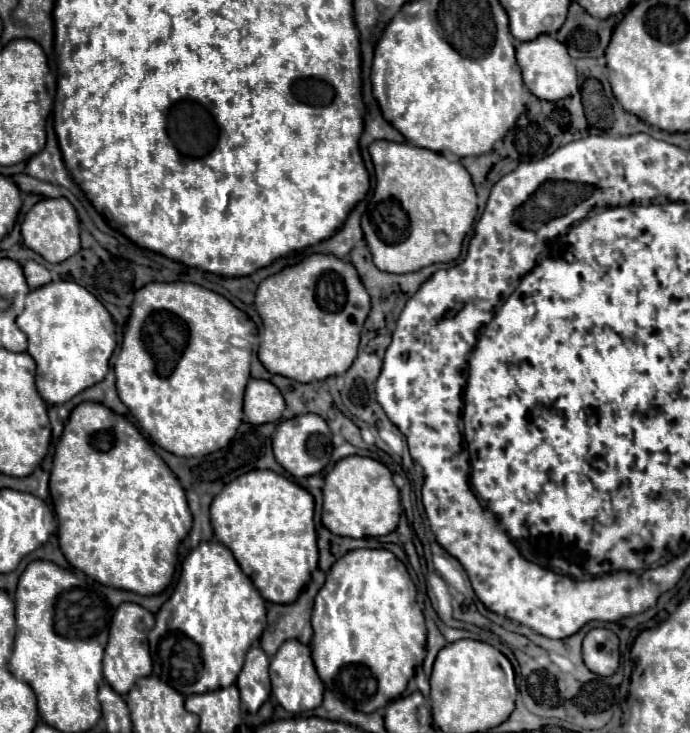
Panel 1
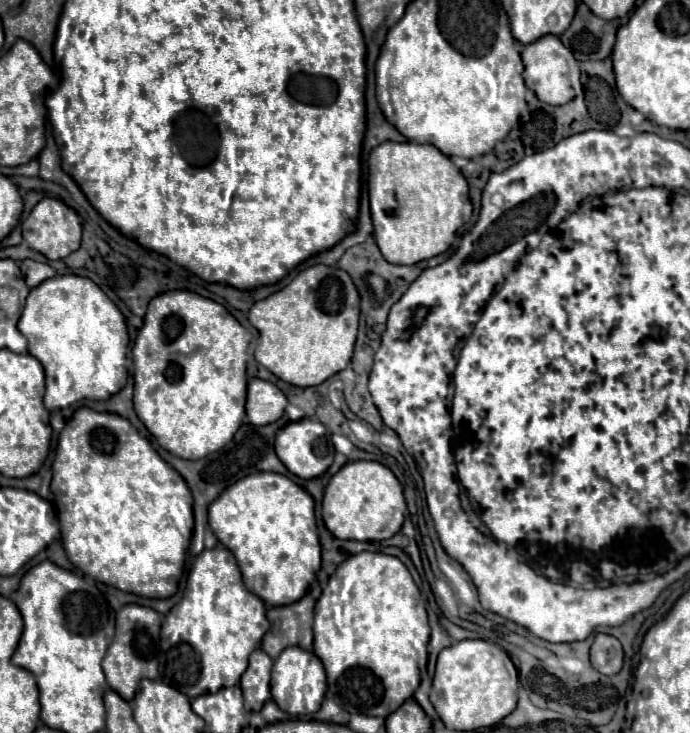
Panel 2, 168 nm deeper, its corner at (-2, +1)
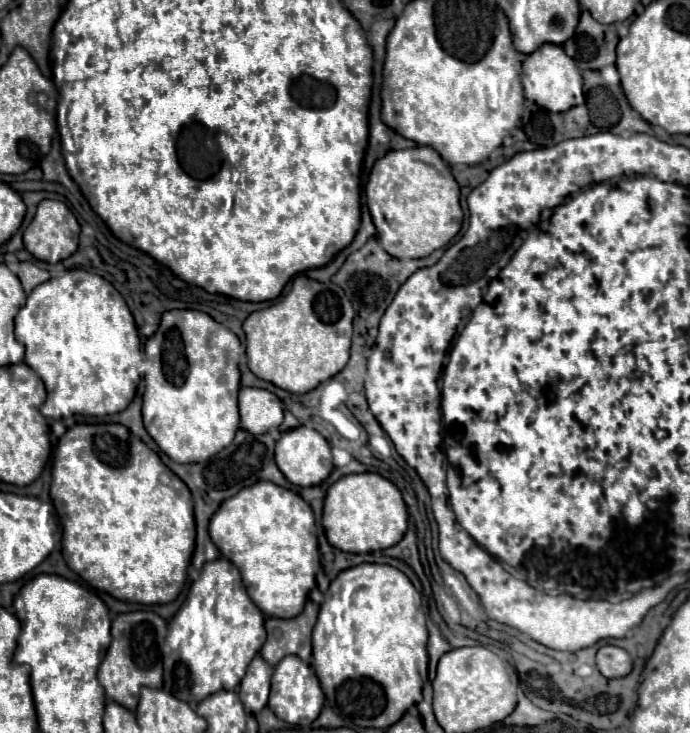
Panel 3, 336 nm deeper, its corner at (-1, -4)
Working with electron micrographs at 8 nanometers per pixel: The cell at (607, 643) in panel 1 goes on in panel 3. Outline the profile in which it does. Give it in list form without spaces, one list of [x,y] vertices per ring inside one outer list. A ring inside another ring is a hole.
[[[604,645],[598,649],[598,655],[596,655],[596,663],[598,663],[598,669],[604,677],[608,679],[616,679],[616,677],[626,677],[634,663],[632,663],[632,657],[620,649],[620,647],[612,647],[612,645]]]

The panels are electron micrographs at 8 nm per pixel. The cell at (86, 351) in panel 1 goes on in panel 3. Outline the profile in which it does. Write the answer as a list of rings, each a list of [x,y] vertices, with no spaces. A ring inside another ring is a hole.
[[[72,269],[38,285],[28,295],[28,301],[20,307],[14,321],[16,341],[26,349],[24,363],[32,367],[46,385],[48,397],[44,407],[40,409],[44,417],[59,420],[70,415],[114,415],[124,411],[134,399],[136,387],[140,383],[142,363],[138,329],[124,297],[100,275],[88,273],[84,269]]]

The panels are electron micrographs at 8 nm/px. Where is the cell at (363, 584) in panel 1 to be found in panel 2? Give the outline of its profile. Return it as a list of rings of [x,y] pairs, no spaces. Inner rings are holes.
[[[359,552],[349,556],[345,562],[341,562],[337,566],[337,570],[331,574],[327,590],[321,594],[321,598],[317,600],[314,609],[313,618],[313,653],[319,656],[319,660],[323,660],[325,672],[327,672],[327,698],[335,700],[339,706],[343,706],[347,712],[355,714],[367,714],[367,716],[389,716],[391,712],[395,712],[395,708],[399,708],[399,704],[403,704],[403,700],[409,700],[413,696],[413,692],[417,690],[420,684],[423,672],[427,672],[428,662],[428,644],[431,635],[431,628],[428,622],[428,615],[424,603],[419,603],[419,590],[409,574],[409,570],[405,568],[405,564],[395,558],[395,556],[387,556],[387,554],[379,554],[379,552]]]

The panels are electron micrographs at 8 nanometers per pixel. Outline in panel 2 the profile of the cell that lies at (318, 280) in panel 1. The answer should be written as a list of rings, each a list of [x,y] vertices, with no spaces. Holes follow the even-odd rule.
[[[315,264],[299,272],[285,288],[251,306],[249,322],[259,330],[255,360],[289,384],[319,386],[347,368],[353,356],[359,314],[359,292],[351,276],[337,266]]]

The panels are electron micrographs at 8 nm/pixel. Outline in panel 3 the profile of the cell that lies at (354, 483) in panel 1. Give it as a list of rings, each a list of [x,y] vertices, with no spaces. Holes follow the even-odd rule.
[[[376,473],[344,475],[326,493],[322,525],[328,543],[348,553],[372,553],[396,545],[408,527],[408,511],[400,491]]]

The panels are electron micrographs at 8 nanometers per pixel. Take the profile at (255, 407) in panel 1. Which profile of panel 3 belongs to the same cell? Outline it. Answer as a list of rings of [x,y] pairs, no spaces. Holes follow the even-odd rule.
[[[242,387],[238,407],[240,407],[240,427],[254,435],[262,435],[270,429],[280,427],[284,417],[280,399],[264,389]]]

